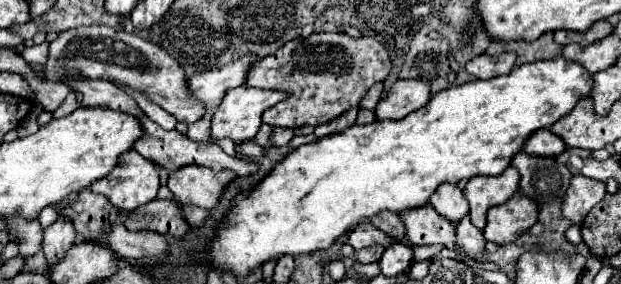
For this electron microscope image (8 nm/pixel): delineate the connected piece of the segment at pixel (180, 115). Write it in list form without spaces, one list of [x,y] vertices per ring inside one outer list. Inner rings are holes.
[[[106,25],[76,27],[60,33],[50,43],[46,81],[56,81],[56,73],[52,71],[52,59],[56,57],[62,57],[64,63],[68,63],[68,67],[80,67],[80,71],[84,71],[84,75],[92,75],[92,79],[114,79],[128,87],[136,87],[136,91],[144,91],[154,103],[158,103],[162,109],[174,115],[176,121],[184,121],[190,125],[196,119],[204,117],[204,103],[190,95],[182,65],[162,47],[142,39],[136,33],[116,31]]]

